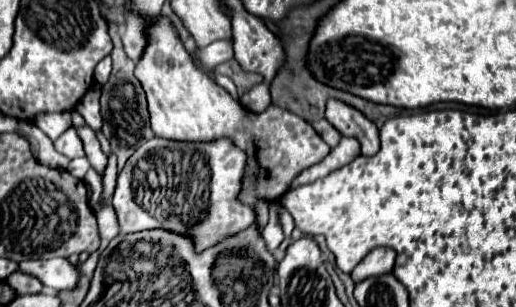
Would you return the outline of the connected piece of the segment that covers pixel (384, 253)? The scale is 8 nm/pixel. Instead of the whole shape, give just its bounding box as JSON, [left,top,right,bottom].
[350,248,396,282]

